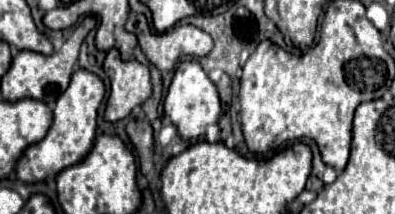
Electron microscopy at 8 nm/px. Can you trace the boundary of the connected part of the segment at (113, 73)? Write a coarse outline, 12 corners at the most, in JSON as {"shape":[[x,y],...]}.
{"shape":[[109,50],[107,122],[123,120],[151,96],[149,70]]}

